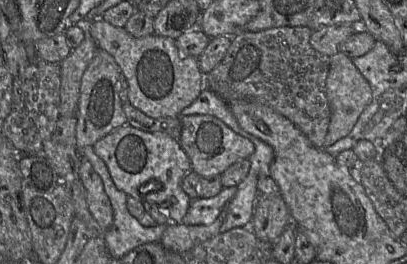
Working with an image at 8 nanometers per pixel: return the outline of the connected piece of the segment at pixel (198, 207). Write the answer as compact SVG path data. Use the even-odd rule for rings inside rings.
M223 187L214 197L191 199L189 210L180 223L187 225L210 225L220 215L237 193L237 187Z

